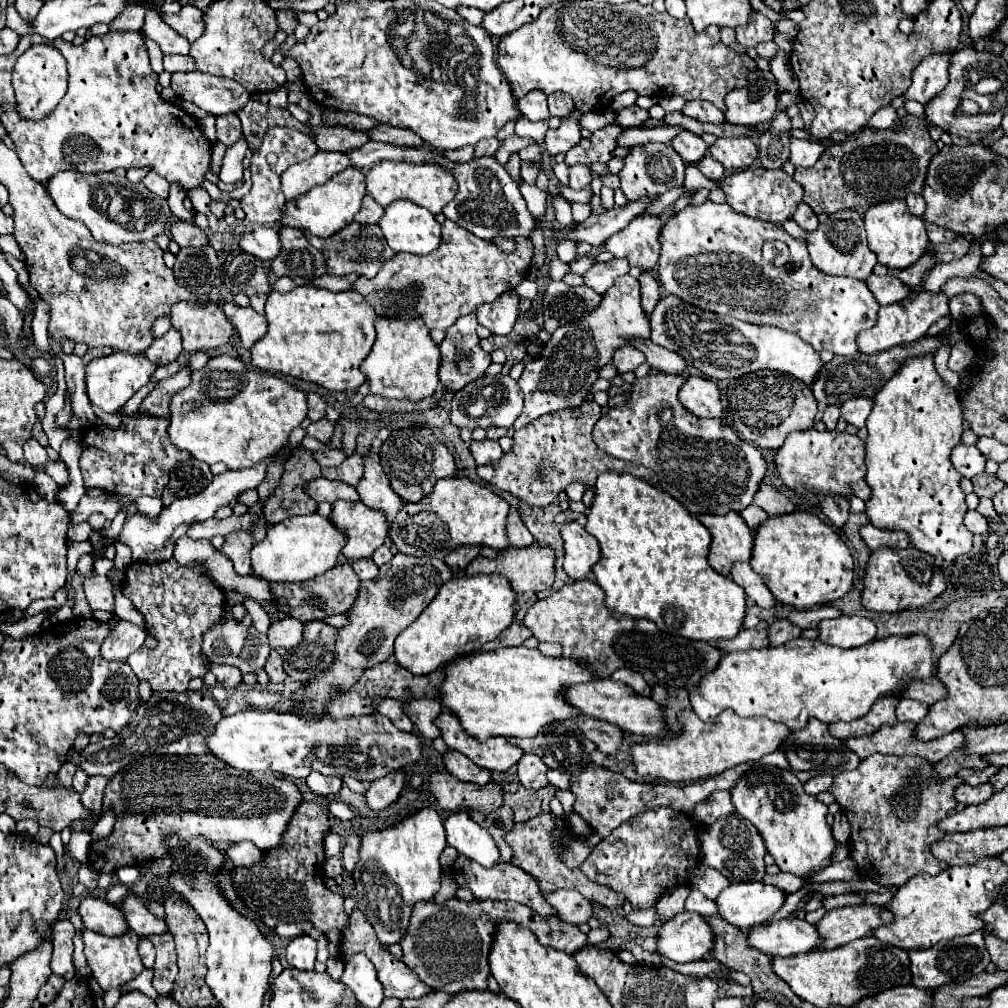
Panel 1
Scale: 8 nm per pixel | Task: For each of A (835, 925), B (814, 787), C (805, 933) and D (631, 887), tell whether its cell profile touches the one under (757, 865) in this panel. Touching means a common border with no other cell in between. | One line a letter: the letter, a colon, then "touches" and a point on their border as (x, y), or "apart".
A: apart
B: apart
C: apart
D: touches (698, 843)

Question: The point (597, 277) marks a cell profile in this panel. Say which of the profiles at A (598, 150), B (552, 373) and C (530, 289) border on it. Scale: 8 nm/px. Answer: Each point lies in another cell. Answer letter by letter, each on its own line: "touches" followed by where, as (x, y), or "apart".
A: apart
B: touches (613, 282)
C: apart

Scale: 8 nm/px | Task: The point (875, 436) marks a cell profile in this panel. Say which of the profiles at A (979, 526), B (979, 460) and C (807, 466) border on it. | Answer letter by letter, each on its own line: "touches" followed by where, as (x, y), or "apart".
A: touches (964, 523)
B: touches (951, 461)
C: touches (863, 461)

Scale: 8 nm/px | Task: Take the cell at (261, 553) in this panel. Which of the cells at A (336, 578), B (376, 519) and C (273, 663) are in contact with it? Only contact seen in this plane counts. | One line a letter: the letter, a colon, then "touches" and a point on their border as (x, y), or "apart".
A: touches (303, 581)
B: touches (340, 529)
C: apart

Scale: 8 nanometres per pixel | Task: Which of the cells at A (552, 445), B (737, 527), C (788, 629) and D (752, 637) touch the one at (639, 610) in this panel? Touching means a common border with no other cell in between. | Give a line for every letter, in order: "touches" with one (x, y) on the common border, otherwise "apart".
A: touches (603, 473)
B: touches (709, 547)
C: apart
D: touches (729, 638)

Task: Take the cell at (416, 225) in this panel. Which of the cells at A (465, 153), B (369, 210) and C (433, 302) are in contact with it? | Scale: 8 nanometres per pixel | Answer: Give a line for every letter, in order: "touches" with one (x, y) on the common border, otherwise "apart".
A: apart
B: touches (381, 215)
C: touches (424, 254)

